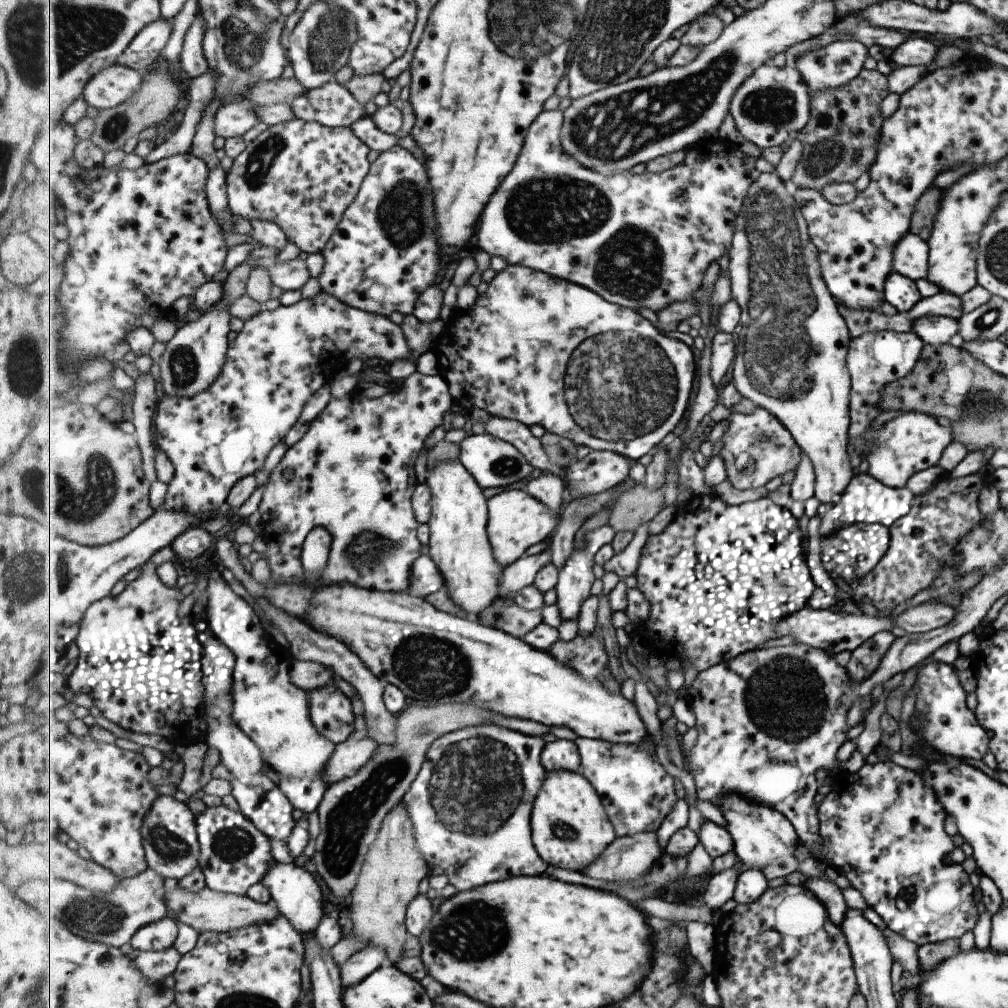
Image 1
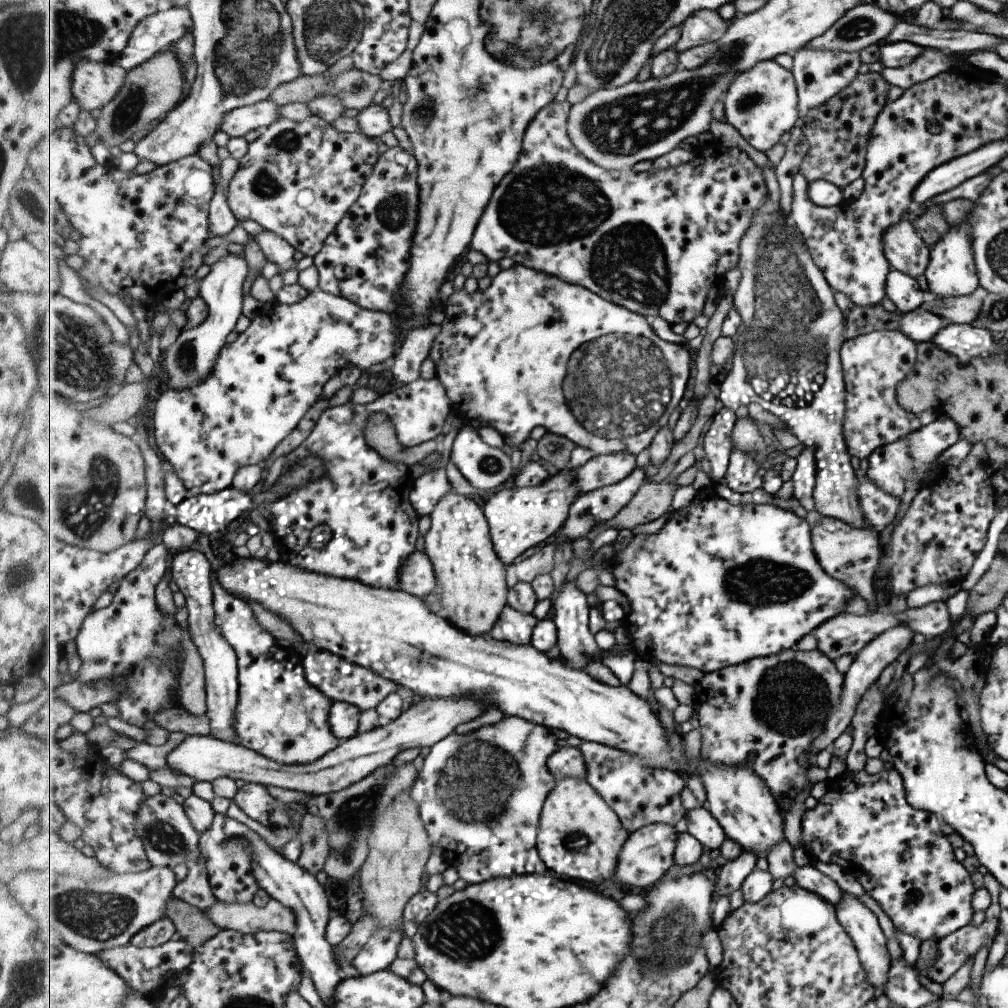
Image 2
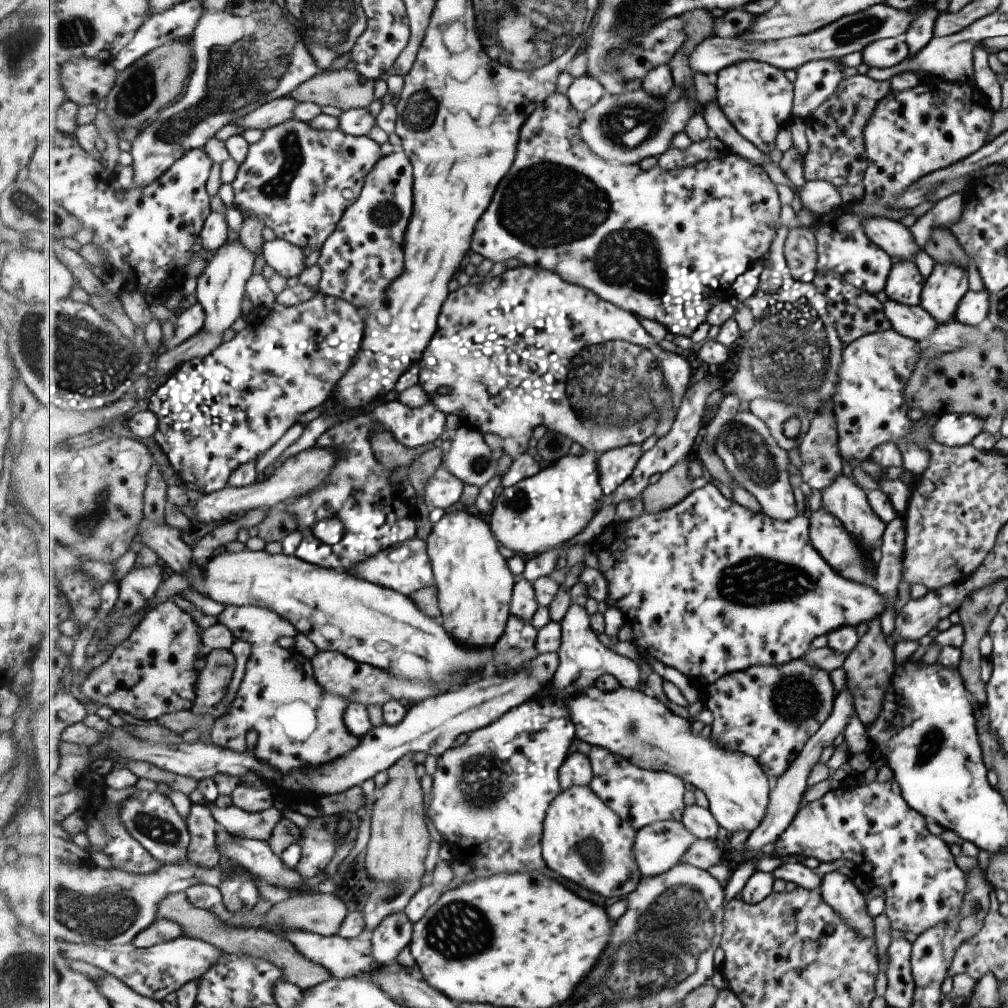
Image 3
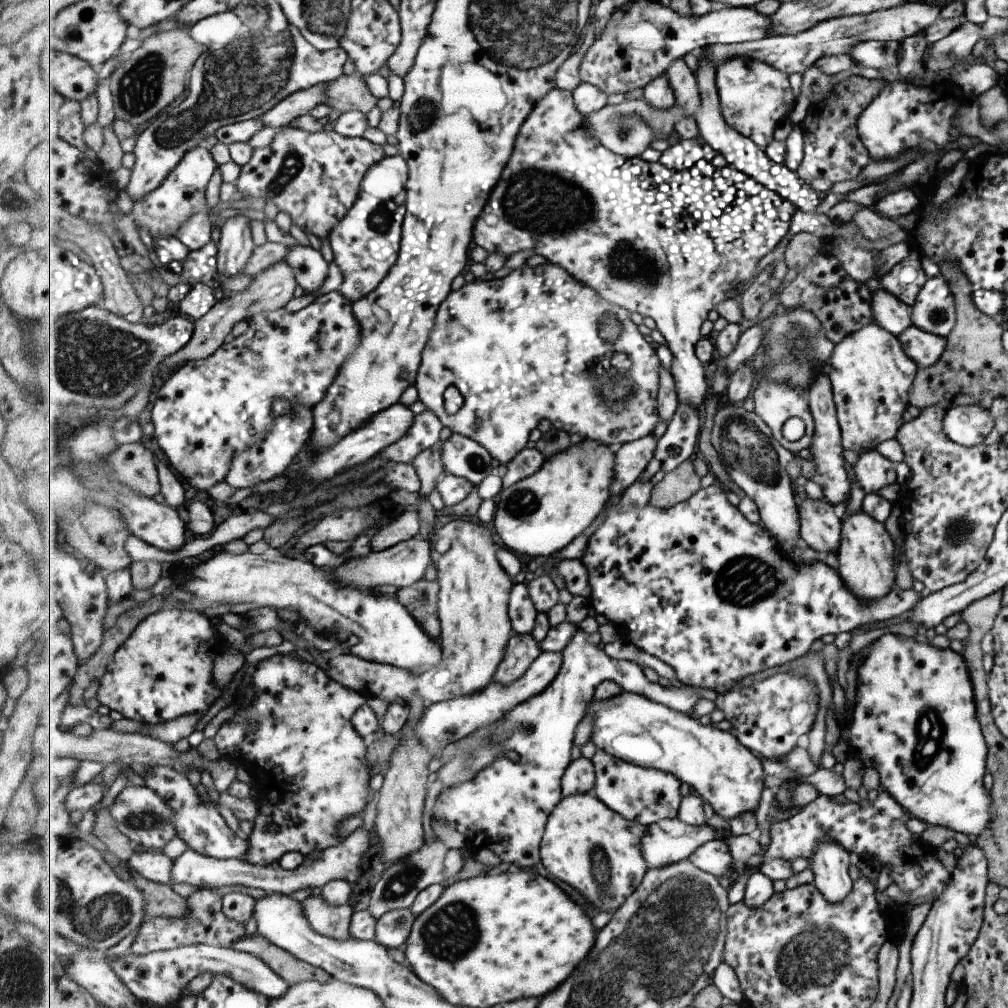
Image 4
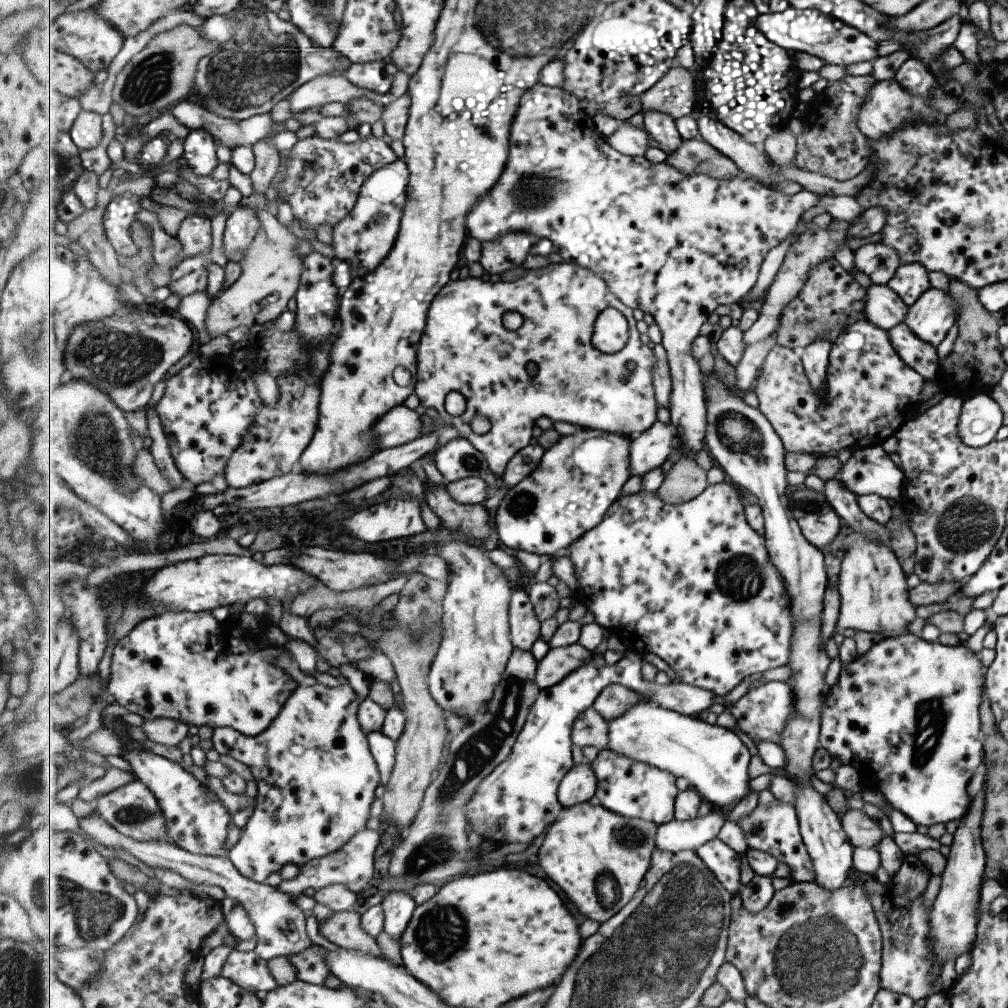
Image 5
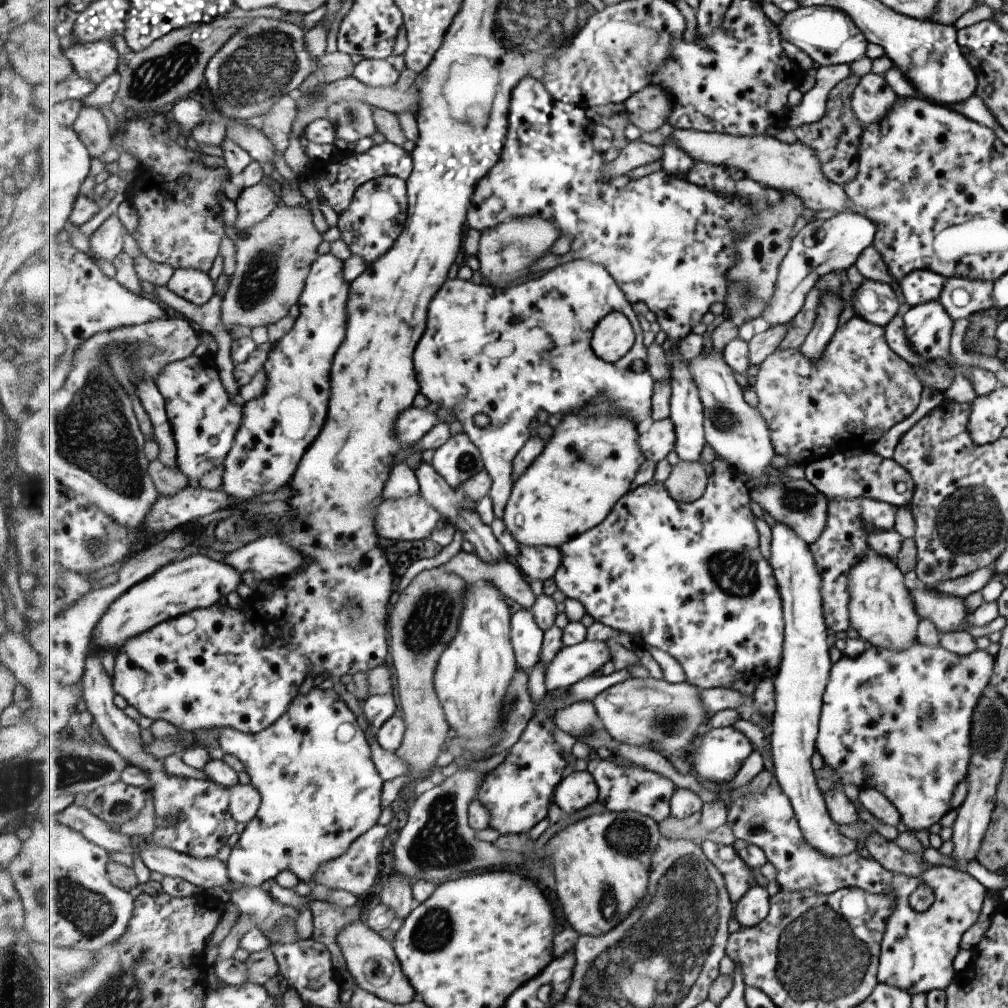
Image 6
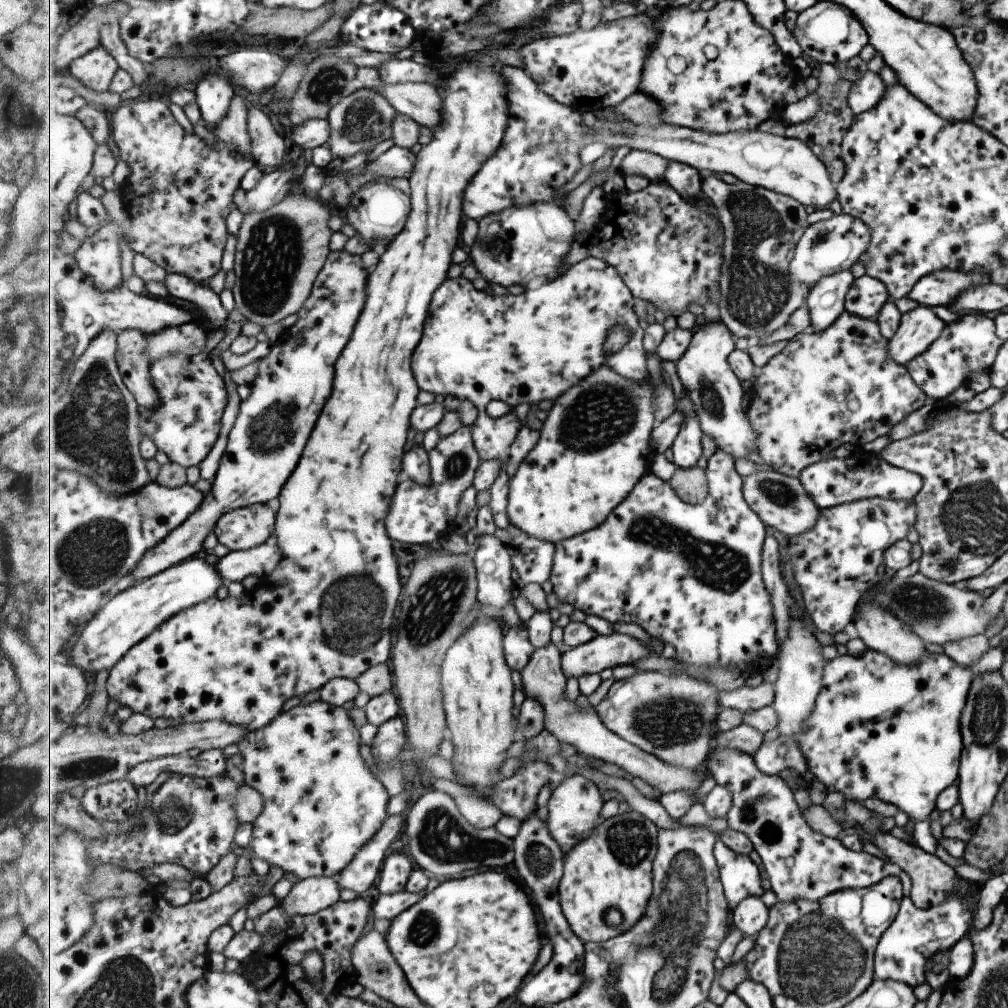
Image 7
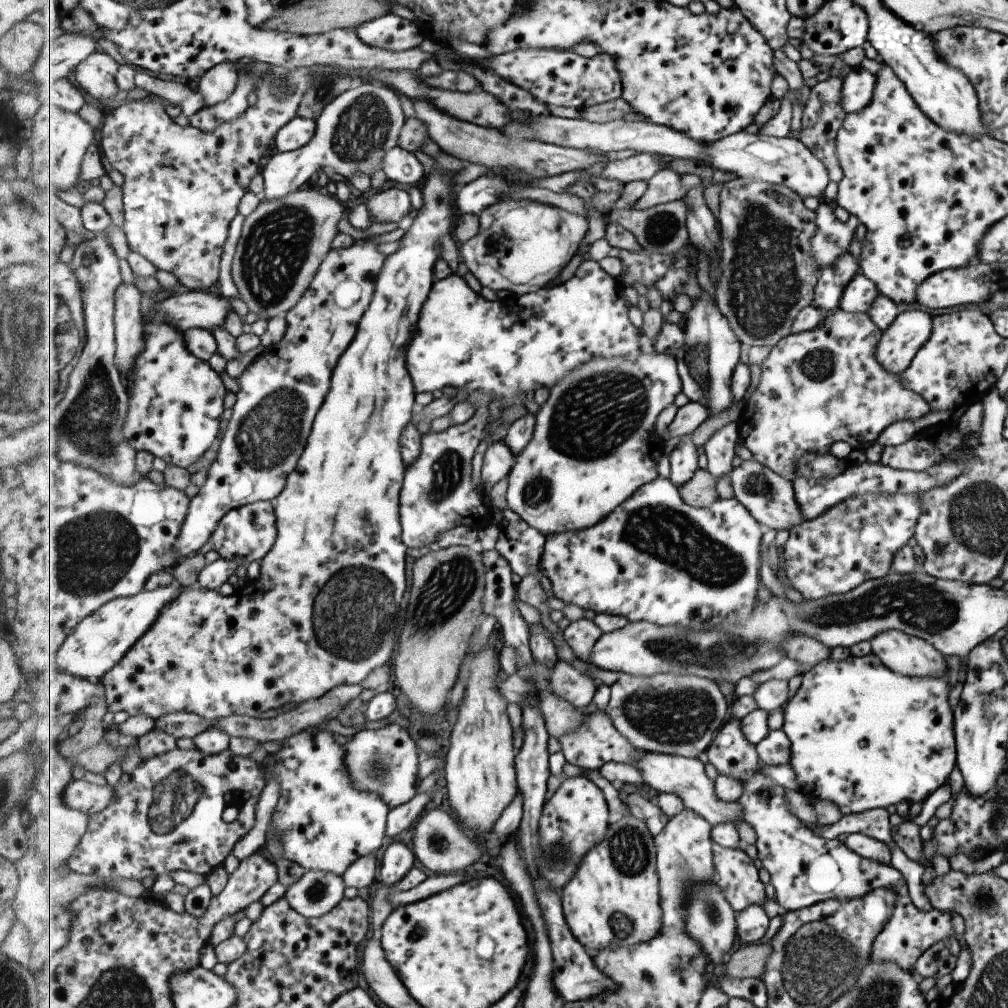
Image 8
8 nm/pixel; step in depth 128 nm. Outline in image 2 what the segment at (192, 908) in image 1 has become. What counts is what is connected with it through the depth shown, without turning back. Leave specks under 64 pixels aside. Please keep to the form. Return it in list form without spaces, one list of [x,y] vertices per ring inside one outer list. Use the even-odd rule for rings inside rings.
[[[273,898],[263,908],[255,906],[254,902],[231,904],[217,900],[205,912],[221,929],[233,929],[246,935],[279,932],[294,940],[299,930],[293,908]]]

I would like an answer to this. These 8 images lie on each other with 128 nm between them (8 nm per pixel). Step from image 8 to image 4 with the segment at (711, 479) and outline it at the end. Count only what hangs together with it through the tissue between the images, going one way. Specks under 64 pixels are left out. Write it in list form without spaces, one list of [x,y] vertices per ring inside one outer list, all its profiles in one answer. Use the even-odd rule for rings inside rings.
[[[689,458],[675,470],[666,473],[655,485],[650,500],[651,506],[669,510],[688,501],[696,492],[702,490],[702,478],[697,476],[692,460],[693,458]]]

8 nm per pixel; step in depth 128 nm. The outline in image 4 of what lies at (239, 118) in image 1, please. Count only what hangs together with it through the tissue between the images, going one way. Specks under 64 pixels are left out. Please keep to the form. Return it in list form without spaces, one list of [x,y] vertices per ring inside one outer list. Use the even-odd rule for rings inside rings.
[[[315,85],[311,88],[297,91],[270,108],[262,117],[265,126],[276,128],[289,127],[291,122],[303,115],[309,115],[310,112],[327,102],[328,85]]]

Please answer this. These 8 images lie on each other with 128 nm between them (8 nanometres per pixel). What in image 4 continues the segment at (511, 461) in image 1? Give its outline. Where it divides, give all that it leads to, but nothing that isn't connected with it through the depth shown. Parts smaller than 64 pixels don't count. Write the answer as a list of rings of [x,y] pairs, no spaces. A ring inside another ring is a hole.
[[[452,433],[448,440],[444,442],[442,459],[447,474],[465,477],[476,486],[492,473],[498,472],[501,478],[504,477],[506,475],[505,470],[508,468],[508,465],[497,465],[495,458],[482,444],[459,433]]]

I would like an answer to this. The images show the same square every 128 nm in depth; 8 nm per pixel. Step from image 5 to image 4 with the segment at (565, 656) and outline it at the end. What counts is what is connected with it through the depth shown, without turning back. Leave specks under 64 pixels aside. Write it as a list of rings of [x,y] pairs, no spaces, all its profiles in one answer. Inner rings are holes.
[[[545,652],[533,662],[531,668],[525,673],[525,676],[513,682],[513,684],[501,684],[493,681],[487,688],[482,691],[462,696],[461,698],[452,698],[447,702],[432,703],[428,705],[427,712],[423,716],[423,724],[419,726],[419,734],[421,740],[425,744],[431,744],[431,748],[435,748],[435,755],[445,752],[446,744],[457,742],[465,736],[469,736],[469,732],[473,734],[475,728],[481,728],[485,722],[491,724],[495,720],[504,720],[509,713],[521,703],[528,701],[533,696],[545,692],[547,688],[558,678],[559,672],[562,671],[563,652]]]

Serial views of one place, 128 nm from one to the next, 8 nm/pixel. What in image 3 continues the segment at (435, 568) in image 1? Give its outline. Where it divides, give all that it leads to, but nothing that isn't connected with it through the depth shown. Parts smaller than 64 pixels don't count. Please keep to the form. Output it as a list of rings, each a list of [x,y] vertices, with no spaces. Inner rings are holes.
[[[411,538],[404,542],[408,545],[410,555],[403,561],[397,562],[391,554],[390,550],[383,550],[383,552],[377,552],[375,556],[367,556],[367,559],[361,566],[361,574],[359,578],[365,578],[365,580],[371,580],[371,582],[377,582],[377,584],[383,584],[384,587],[392,588],[393,590],[402,592],[405,596],[411,597],[413,593],[421,589],[428,588],[431,585],[436,584],[433,566],[431,564],[431,558],[428,553],[426,540],[421,538]]]

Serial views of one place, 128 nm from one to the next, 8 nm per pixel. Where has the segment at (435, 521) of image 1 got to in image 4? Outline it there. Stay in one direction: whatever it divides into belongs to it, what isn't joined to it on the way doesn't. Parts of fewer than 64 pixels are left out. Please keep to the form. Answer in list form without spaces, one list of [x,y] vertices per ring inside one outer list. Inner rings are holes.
[[[462,519],[450,521],[430,539],[432,562],[436,567],[439,591],[439,618],[442,621],[440,636],[441,660],[435,668],[423,674],[412,674],[409,670],[385,662],[375,662],[361,658],[351,652],[346,655],[335,655],[330,659],[328,675],[339,684],[362,693],[369,698],[381,698],[387,702],[403,700],[423,700],[427,703],[447,702],[452,698],[461,698],[487,688],[494,681],[499,665],[510,647],[514,625],[510,617],[511,591],[517,578],[507,574],[499,560],[499,547],[495,544],[491,531],[483,526],[465,522]]]

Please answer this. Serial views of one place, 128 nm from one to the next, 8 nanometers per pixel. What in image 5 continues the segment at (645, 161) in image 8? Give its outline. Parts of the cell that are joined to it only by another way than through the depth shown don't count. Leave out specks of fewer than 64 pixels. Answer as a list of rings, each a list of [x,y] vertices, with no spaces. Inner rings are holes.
[[[624,121],[612,135],[605,138],[605,143],[623,155],[644,157],[649,148],[649,136],[645,129]]]

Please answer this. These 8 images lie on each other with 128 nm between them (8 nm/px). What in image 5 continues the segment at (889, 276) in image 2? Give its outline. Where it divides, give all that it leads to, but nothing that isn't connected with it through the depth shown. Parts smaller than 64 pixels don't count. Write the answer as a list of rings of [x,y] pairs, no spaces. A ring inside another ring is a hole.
[[[920,264],[898,265],[887,286],[899,296],[905,306],[911,306],[926,290],[930,289],[927,271]]]

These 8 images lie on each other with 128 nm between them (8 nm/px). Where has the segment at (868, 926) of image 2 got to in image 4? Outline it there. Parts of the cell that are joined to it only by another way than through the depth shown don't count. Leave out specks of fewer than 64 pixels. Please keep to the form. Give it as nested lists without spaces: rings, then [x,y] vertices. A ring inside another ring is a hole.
[[[821,840],[809,861],[812,883],[827,901],[835,902],[851,890],[852,880],[848,874],[850,855],[837,844]]]

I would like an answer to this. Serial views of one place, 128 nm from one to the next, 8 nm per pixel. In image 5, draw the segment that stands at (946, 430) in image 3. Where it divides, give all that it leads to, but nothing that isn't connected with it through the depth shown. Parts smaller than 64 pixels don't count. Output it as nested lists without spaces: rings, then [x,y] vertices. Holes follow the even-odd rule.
[[[977,393],[962,401],[957,423],[957,436],[968,447],[982,447],[993,438],[1001,426],[1001,411],[987,393]]]

